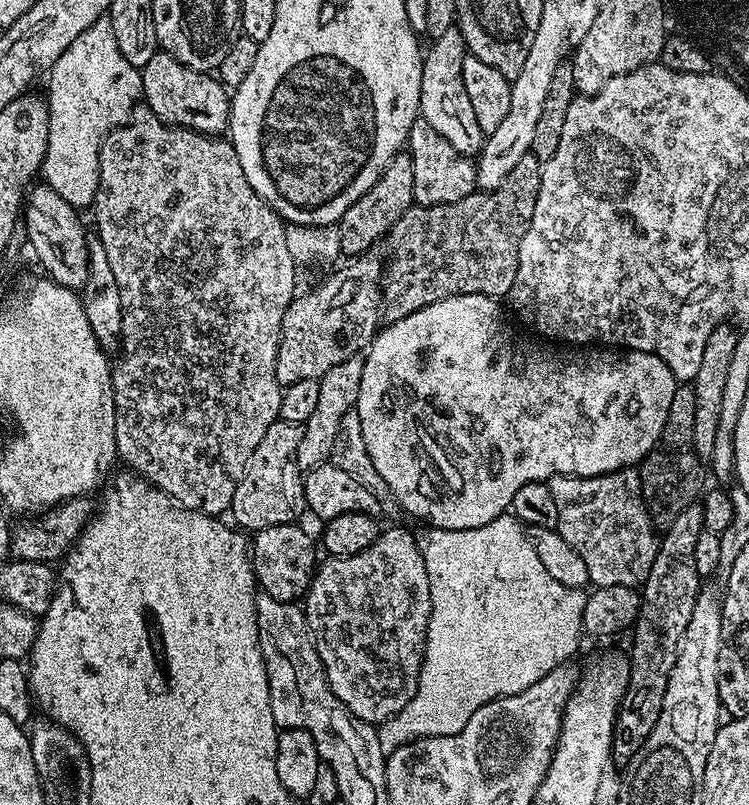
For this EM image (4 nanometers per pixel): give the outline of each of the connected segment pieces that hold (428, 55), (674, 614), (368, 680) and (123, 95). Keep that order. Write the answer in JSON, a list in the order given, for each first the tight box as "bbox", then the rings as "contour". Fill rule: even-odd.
[{"bbox":[420,26,486,157],"contour":[[[453,26],[431,43],[423,53],[420,116],[430,122],[430,126],[434,126],[434,130],[438,130],[438,134],[442,134],[442,138],[454,146],[454,150],[463,156],[475,157],[484,147],[486,134],[478,126],[478,118],[474,118],[470,97],[466,95],[466,82],[462,82],[462,62],[466,49],[459,27]]]},{"bbox":[612,503,704,766],"contour":[[[699,503],[686,506],[668,528],[663,529],[659,537],[654,566],[644,579],[639,589],[640,609],[638,618],[630,629],[632,636],[632,657],[627,657],[628,682],[622,698],[620,709],[616,711],[616,725],[612,731],[613,765],[626,766],[642,750],[658,714],[662,714],[662,698],[666,698],[666,686],[670,682],[670,670],[678,658],[678,642],[690,622],[690,613],[694,610],[697,594],[702,591],[702,577],[694,570],[694,549],[698,534],[704,532],[702,510]]]},{"bbox":[302,527,432,726],"contour":[[[385,527],[374,546],[366,546],[362,554],[333,556],[325,561],[317,567],[312,585],[302,600],[308,635],[316,646],[334,694],[359,720],[379,726],[414,698],[414,690],[418,686],[432,609],[424,554],[418,550],[413,533],[404,528]]]},{"bbox":[42,22,144,210],"contour":[[[99,22],[82,30],[74,42],[54,62],[47,73],[48,96],[48,149],[42,165],[43,183],[49,184],[54,194],[62,194],[66,202],[77,210],[91,205],[100,189],[100,147],[106,137],[122,124],[132,118],[132,112],[141,103],[144,87],[140,77],[140,69],[135,68],[126,58],[122,58],[122,50],[118,50],[118,42],[114,38],[114,30],[107,23]]]}]

